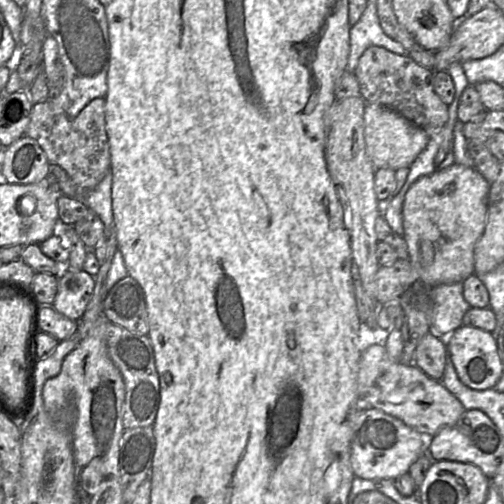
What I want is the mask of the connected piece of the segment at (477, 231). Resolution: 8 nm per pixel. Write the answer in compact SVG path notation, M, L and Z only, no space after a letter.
M453 163L451 166L417 179L405 195L402 214L408 259L419 277L432 287L463 282L474 273L474 249L484 232L490 184L475 167Z

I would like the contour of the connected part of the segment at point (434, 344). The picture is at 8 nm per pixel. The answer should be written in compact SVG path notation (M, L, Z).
M433 330L429 331L417 344L414 365L427 376L441 381L447 359L447 348L442 338Z

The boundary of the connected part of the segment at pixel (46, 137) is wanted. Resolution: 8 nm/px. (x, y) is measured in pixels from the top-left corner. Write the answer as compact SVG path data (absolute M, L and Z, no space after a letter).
M57 97L35 103L26 136L37 141L50 164L62 167L82 194L91 192L110 171L110 151L105 123L105 98L90 101L75 118L69 118Z

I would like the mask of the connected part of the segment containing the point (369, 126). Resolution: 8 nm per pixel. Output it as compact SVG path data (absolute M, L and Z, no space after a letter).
M366 104L365 106L364 138L367 154L375 169L390 168L394 171L403 167L409 168L430 140L422 128L395 110L379 104Z

